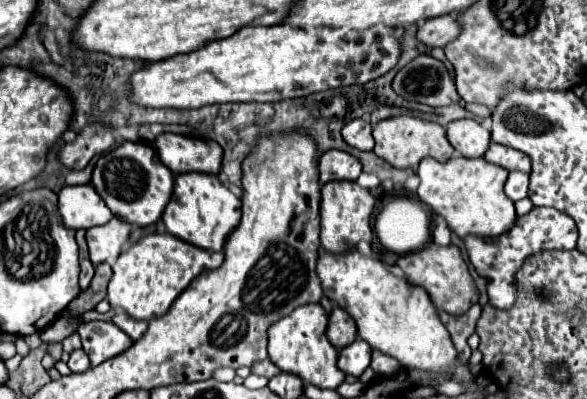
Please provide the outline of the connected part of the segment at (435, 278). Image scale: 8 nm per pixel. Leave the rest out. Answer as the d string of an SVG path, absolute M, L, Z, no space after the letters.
M428 243L420 251L412 251L410 255L402 255L396 263L406 273L410 283L422 285L428 291L428 295L438 311L446 311L450 315L464 315L472 307L472 303L478 301L476 285L468 273L468 265L464 263L460 249L456 245L440 247L436 243Z

